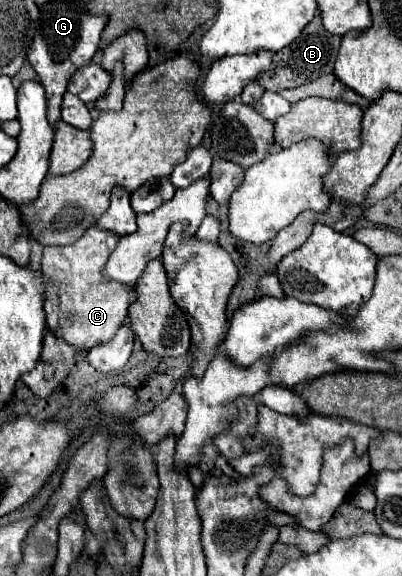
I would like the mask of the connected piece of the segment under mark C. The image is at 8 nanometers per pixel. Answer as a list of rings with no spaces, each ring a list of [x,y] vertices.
[[[89,227],[73,245],[43,247],[41,269],[49,279],[55,279],[51,285],[57,285],[55,301],[51,301],[51,291],[47,291],[47,329],[73,345],[77,353],[87,353],[91,347],[109,341],[127,317],[127,307],[135,301],[135,291],[131,287],[107,281],[101,275],[101,269],[117,243],[119,237],[111,231]]]

